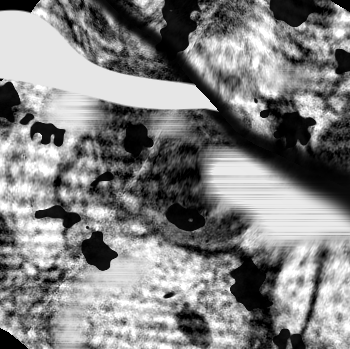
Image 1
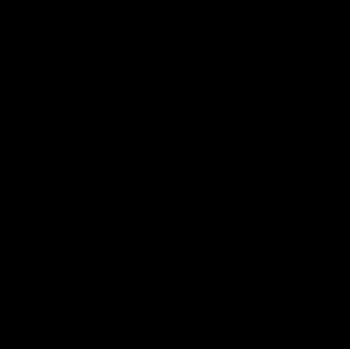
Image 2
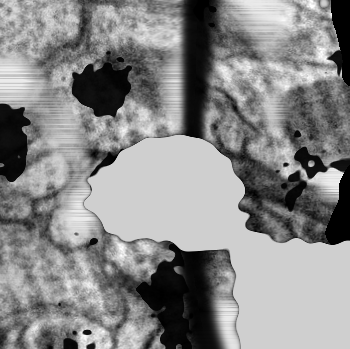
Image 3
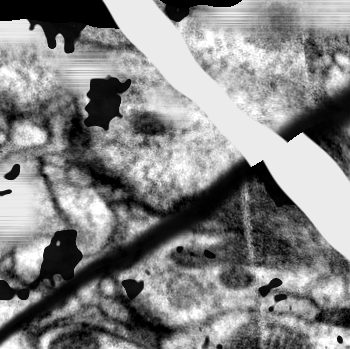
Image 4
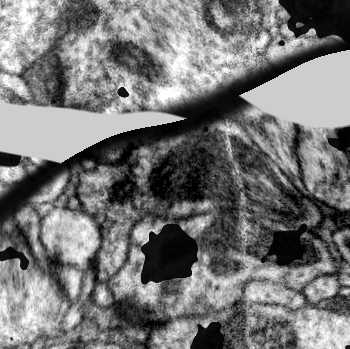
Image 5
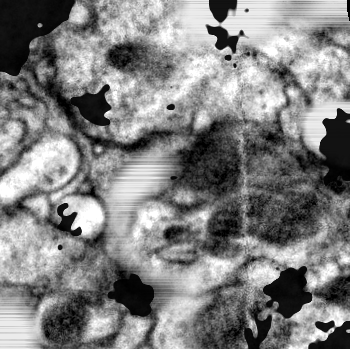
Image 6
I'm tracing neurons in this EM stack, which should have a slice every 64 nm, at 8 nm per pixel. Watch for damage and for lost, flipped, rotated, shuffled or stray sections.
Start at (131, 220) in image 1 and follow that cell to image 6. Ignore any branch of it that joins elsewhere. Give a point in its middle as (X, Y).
(203, 122)

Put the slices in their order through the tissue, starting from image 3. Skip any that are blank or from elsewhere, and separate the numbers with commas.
3, 6, 5, 4, 1

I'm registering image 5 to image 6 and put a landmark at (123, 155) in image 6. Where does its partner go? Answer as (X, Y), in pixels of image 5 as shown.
(114, 172)

